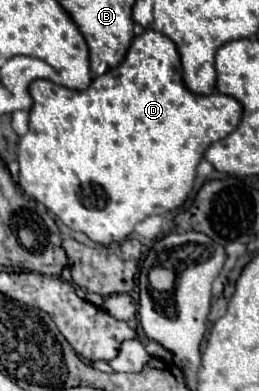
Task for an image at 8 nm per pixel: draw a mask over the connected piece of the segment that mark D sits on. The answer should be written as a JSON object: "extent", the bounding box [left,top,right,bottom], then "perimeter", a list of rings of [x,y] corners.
{"extent":[17,30,243,246],"perimeter":[[[145,30],[141,36],[137,36],[133,40],[125,60],[117,68],[105,72],[103,76],[97,76],[87,90],[81,90],[81,92],[69,90],[69,88],[59,86],[59,84],[49,82],[49,80],[35,80],[35,82],[31,82],[29,90],[31,90],[31,96],[33,96],[33,108],[31,108],[29,132],[19,140],[19,150],[17,150],[19,184],[21,184],[21,188],[25,190],[27,196],[31,196],[37,202],[45,204],[47,210],[51,210],[65,226],[69,226],[71,230],[77,230],[77,232],[85,232],[93,242],[103,244],[103,246],[109,246],[113,242],[125,240],[133,232],[133,226],[137,222],[141,222],[141,220],[145,220],[147,216],[153,216],[153,214],[163,216],[165,212],[180,209],[193,190],[195,170],[197,170],[205,150],[213,142],[223,140],[225,136],[229,136],[237,128],[237,124],[241,120],[241,114],[243,114],[243,106],[231,96],[225,96],[225,94],[201,96],[201,94],[189,92],[187,86],[183,84],[183,68],[181,68],[181,58],[179,58],[175,42],[169,40],[165,34],[155,32],[155,30]]]}

